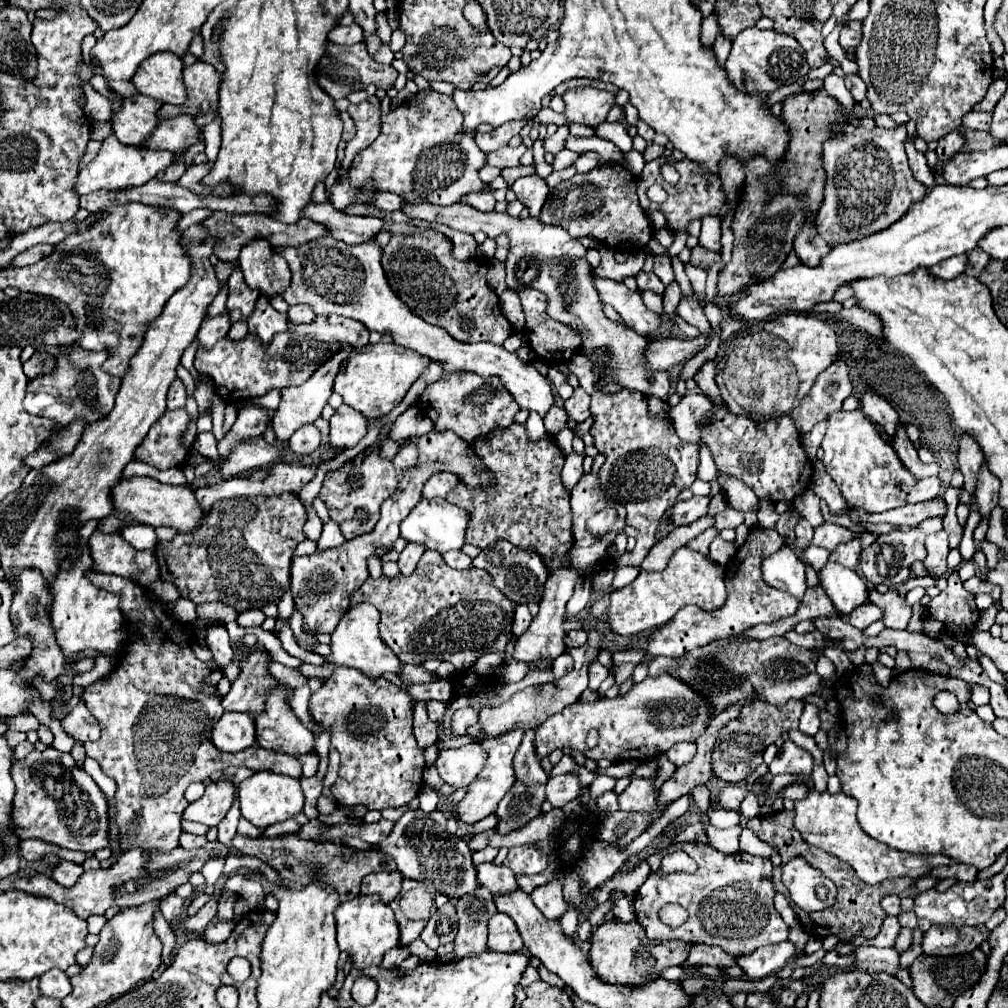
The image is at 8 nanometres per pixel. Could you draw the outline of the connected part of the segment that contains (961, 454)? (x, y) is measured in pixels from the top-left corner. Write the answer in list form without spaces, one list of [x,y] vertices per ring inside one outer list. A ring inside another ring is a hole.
[[[962,435],[960,447],[958,447],[958,463],[960,471],[964,475],[964,491],[974,495],[980,467],[984,465],[984,453],[980,453],[980,447],[976,441],[972,441],[970,435]]]

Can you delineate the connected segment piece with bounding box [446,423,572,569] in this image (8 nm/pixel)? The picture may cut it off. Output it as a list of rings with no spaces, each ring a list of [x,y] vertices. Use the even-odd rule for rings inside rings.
[[[510,425],[502,431],[494,431],[478,441],[472,443],[476,455],[484,461],[484,465],[494,473],[496,477],[496,491],[472,491],[466,485],[460,485],[458,489],[448,493],[448,501],[466,509],[472,515],[472,521],[468,525],[466,531],[466,543],[478,545],[480,549],[496,543],[498,539],[508,539],[510,543],[514,543],[516,547],[524,549],[528,545],[532,545],[540,555],[542,561],[548,569],[556,569],[556,567],[570,567],[568,561],[568,549],[572,547],[572,511],[570,511],[570,493],[566,493],[566,489],[562,487],[560,481],[560,471],[562,471],[562,459],[558,459],[558,455],[564,455],[560,451],[560,447],[556,445],[552,435],[546,435],[540,441],[528,441],[526,439],[526,427],[524,425]],[[568,511],[568,521],[560,521]]]

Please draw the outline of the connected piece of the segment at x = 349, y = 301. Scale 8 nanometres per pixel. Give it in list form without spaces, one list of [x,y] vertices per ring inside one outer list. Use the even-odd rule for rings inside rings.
[[[322,237],[300,247],[278,247],[276,251],[286,257],[292,271],[292,283],[282,293],[282,297],[290,305],[306,303],[314,309],[316,315],[336,313],[364,323],[370,331],[390,333],[396,345],[426,355],[432,361],[442,361],[446,371],[474,371],[482,377],[498,375],[506,389],[512,393],[514,401],[520,405],[520,409],[536,411],[540,417],[544,417],[548,409],[554,405],[554,393],[548,379],[532,363],[520,361],[516,353],[508,353],[504,347],[494,343],[456,341],[442,327],[424,323],[424,319],[412,315],[408,305],[402,299],[398,299],[394,291],[388,287],[388,279],[380,263],[382,249],[376,245],[376,241],[368,241],[366,247],[350,247],[338,243],[334,237]],[[330,247],[336,247],[340,251],[342,261],[324,261],[326,251]]]

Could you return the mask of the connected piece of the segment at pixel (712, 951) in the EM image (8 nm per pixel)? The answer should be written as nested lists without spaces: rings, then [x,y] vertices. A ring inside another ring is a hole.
[[[692,945],[690,957],[686,961],[692,967],[698,965],[716,965],[716,967],[732,967],[736,965],[736,959],[732,955],[726,955],[720,947],[710,945]]]

